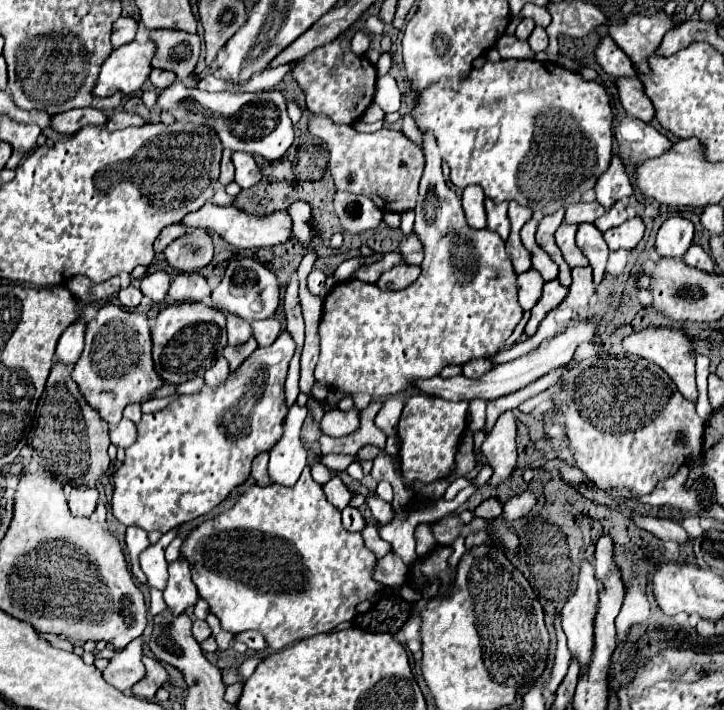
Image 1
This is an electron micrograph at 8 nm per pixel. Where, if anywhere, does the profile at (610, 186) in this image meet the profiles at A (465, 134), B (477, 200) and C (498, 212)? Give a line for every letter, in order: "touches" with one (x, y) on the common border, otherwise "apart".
A: touches (604, 172)
B: apart
C: apart

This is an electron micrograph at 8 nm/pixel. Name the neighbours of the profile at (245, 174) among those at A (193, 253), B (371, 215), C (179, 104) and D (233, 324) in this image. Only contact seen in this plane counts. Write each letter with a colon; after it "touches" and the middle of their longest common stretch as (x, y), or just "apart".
A: apart
B: apart
C: touches (245, 152)
D: apart

